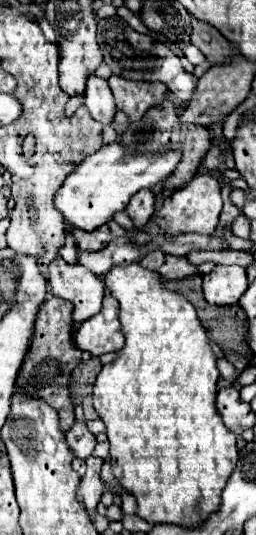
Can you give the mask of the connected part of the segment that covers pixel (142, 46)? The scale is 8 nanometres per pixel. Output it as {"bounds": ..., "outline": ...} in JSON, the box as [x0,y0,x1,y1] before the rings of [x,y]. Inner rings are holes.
{"bounds":[98,16,198,102],"outline":[[[120,16],[98,20],[98,42],[100,42],[100,50],[104,54],[104,62],[112,68],[112,74],[124,76],[128,80],[164,82],[168,86],[168,90],[172,90],[176,94],[176,98],[180,98],[182,102],[190,102],[198,78],[182,66],[182,60],[168,46],[160,44],[158,40],[154,40],[146,34],[138,34]]]}

